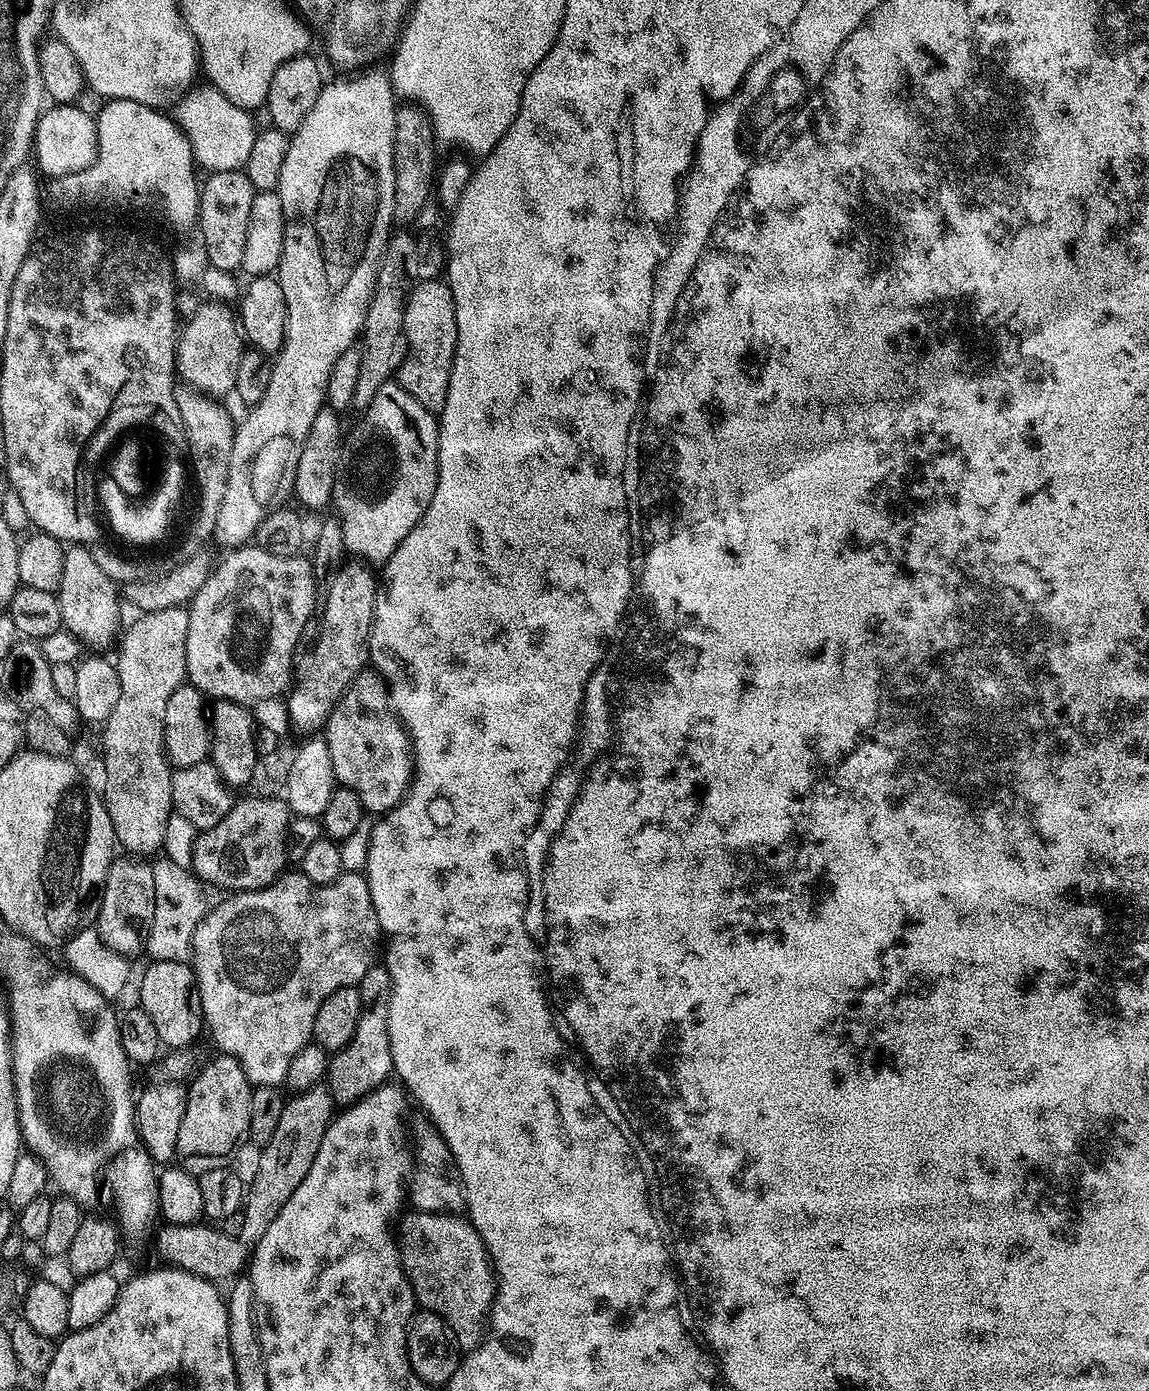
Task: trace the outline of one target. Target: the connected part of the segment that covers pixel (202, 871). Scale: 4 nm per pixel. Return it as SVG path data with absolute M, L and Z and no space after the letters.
M248 796L245 800L237 799L226 818L218 822L218 826L205 828L195 837L190 863L192 872L205 885L228 888L224 890L249 892L255 888L265 888L267 884L272 884L279 878L289 863L286 847L289 819L288 806L283 799L275 800L272 796Z

